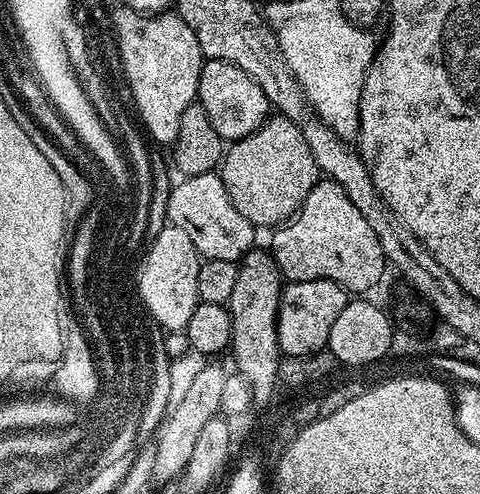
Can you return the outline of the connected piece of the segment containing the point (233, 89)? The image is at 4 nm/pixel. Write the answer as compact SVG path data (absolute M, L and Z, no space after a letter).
M206 59L203 62L197 102L204 105L208 121L212 121L212 129L216 129L224 141L248 137L248 133L260 129L272 111L268 97L264 97L264 89L260 89L260 85L256 85L256 81L248 77L244 69L219 59Z

